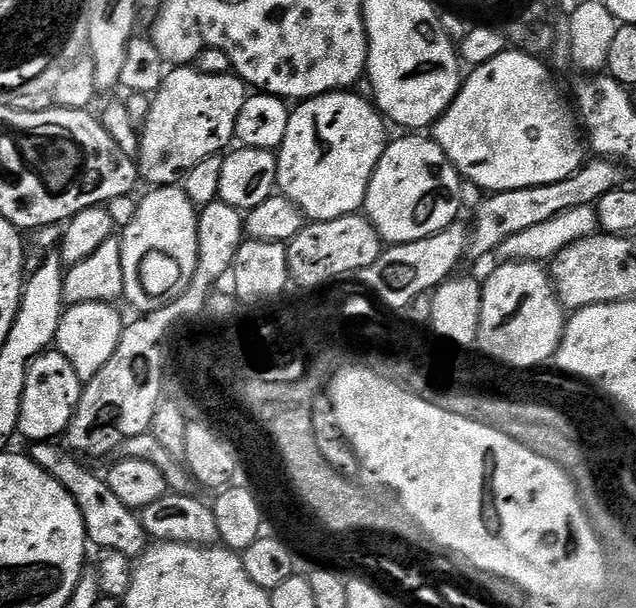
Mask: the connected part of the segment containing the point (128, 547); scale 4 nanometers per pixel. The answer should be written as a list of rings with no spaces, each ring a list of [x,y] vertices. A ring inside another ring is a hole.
[[[54,441],[33,444],[28,451],[31,461],[40,465],[40,469],[44,469],[53,479],[60,481],[64,489],[68,489],[72,501],[76,501],[82,514],[86,538],[93,546],[95,543],[102,551],[124,553],[124,557],[132,561],[137,560],[138,556],[146,552],[148,546],[148,536],[142,528],[141,518],[116,498],[116,493],[108,489],[105,478],[89,471],[82,464],[85,462],[81,458],[75,457],[69,450],[61,451],[58,445]]]

